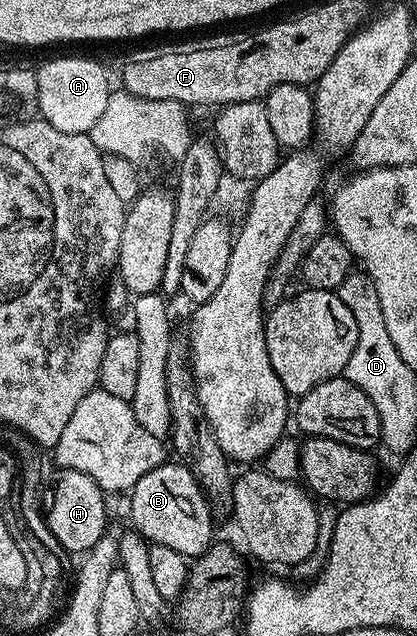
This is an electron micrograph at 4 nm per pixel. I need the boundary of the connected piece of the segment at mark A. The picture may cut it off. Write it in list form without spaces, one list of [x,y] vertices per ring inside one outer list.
[[[65,55],[62,59],[47,60],[41,68],[36,68],[35,74],[40,118],[63,133],[90,134],[99,117],[103,117],[103,109],[107,109],[111,94],[109,75],[104,65],[81,55]]]

